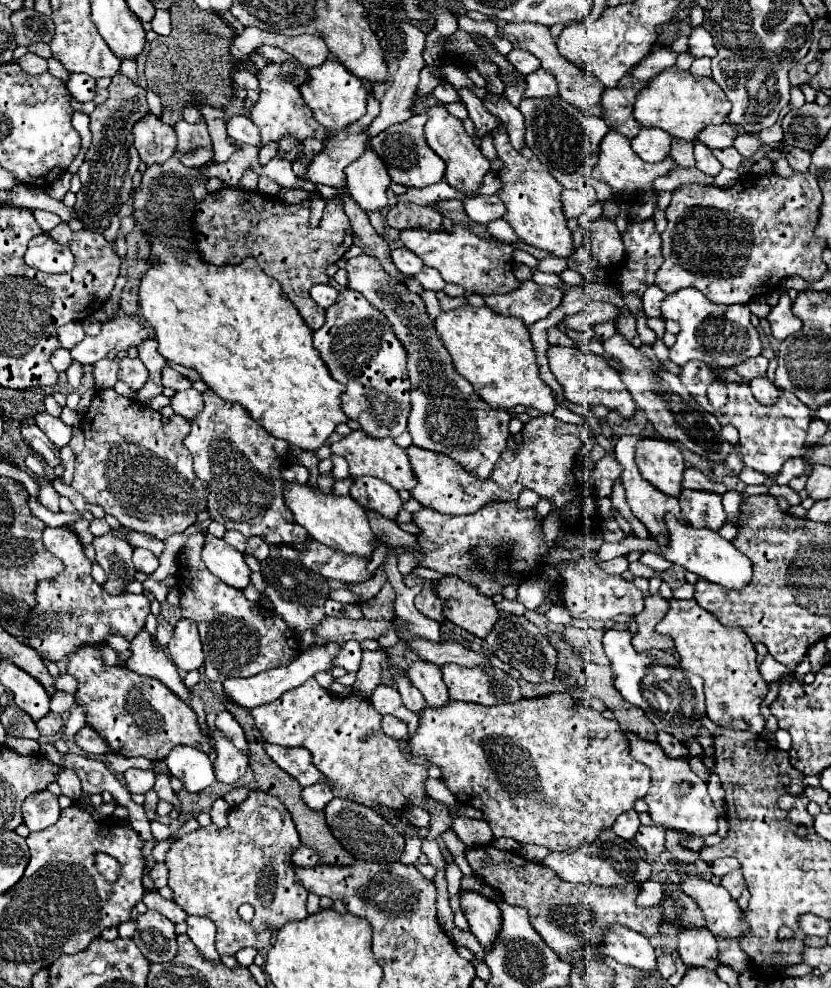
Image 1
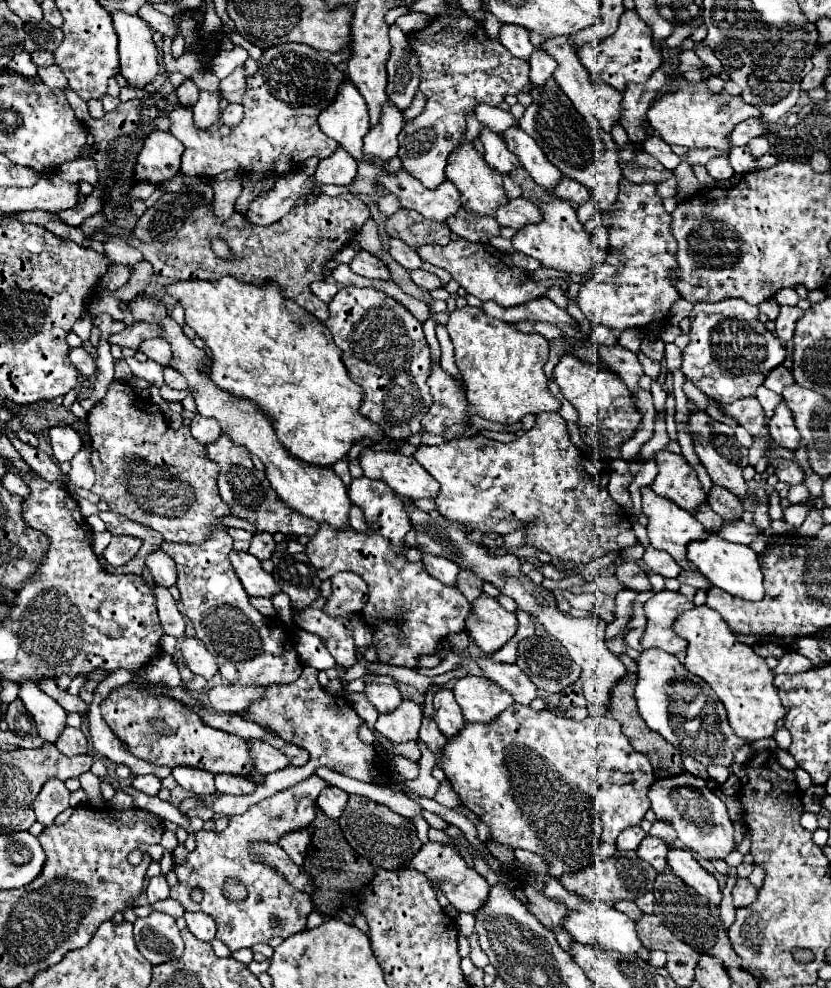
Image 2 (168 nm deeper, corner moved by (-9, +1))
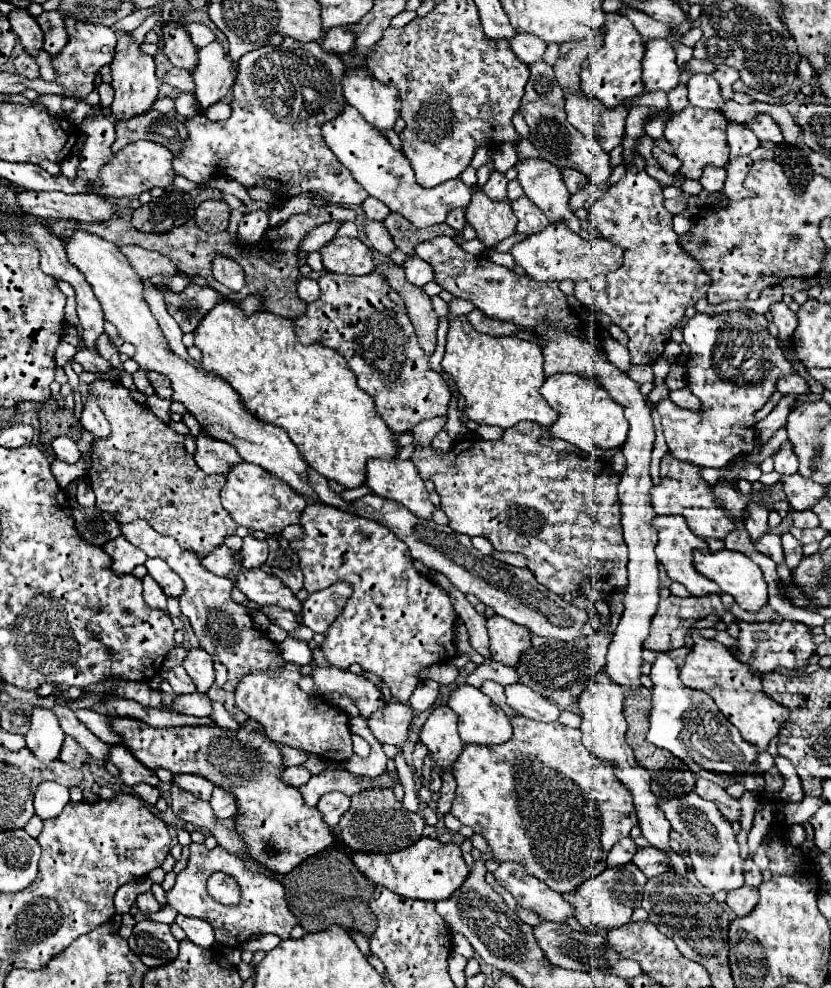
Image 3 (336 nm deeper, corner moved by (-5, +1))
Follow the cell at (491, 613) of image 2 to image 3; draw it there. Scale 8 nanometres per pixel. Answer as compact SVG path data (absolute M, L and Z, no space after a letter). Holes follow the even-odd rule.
M499 615L487 619L487 633L491 659L513 667L517 665L519 655L531 645L531 633L527 627L511 623L509 619Z

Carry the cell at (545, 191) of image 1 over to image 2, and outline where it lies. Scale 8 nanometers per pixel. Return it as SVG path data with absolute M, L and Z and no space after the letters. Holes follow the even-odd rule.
M519 167L511 175L511 179L517 185L521 185L523 197L537 201L537 205L541 207L541 211L545 211L545 221L537 223L537 225L523 227L521 231L517 231L517 235L513 237L513 249L519 251L519 253L529 255L533 259L537 259L543 267L557 269L557 271L563 271L563 273L587 275L589 269L591 269L591 251L595 249L595 243L593 243L593 235L589 235L583 229L583 225L579 223L579 219L575 215L575 209L567 201L557 199L557 195L553 191L541 191L541 187L537 187L529 179L529 173L523 167ZM549 197L555 197L555 199L549 201L549 203L545 203Z

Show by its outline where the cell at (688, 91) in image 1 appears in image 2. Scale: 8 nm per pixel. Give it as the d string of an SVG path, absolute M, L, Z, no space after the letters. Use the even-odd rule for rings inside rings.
M673 77L673 81L679 85L679 91L667 97L661 97L649 111L647 119L651 127L661 135L661 139L669 145L681 145L687 149L719 149L719 151L729 151L729 135L733 127L749 117L759 117L759 109L745 103L741 97L733 97L729 93L719 93L711 95L705 87L705 81L697 85L687 85L685 77Z

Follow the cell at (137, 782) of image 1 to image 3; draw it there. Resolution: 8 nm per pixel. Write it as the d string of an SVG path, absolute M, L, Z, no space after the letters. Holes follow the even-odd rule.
M139 783L139 785L133 787L133 791L137 793L139 799L143 799L143 801L147 801L151 805L155 805L157 799L159 799L159 789L153 787L153 785L149 785L149 783Z

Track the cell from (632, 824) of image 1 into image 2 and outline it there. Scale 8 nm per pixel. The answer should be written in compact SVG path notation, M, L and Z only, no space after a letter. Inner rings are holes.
M639 825L637 827L629 827L629 829L621 831L621 835L617 837L615 845L617 845L619 851L637 851L637 847L643 841L643 837L645 837L645 833L643 833L643 829Z

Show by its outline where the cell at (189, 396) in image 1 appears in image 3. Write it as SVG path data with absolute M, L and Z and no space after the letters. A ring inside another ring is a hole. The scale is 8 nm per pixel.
M199 431L199 435L195 437L195 443L197 443L195 461L209 475L227 473L233 463L241 461L235 447L231 447L229 443L221 441L221 439L215 439L207 431Z

